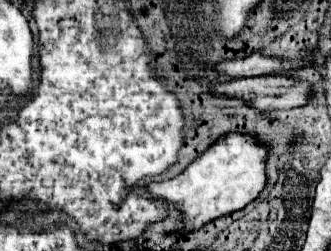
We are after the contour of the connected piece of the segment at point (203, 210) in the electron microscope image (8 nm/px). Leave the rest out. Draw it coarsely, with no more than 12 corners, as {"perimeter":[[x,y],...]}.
{"perimeter":[[228,134],[146,192],[180,234],[242,210],[264,188],[266,150]]}

